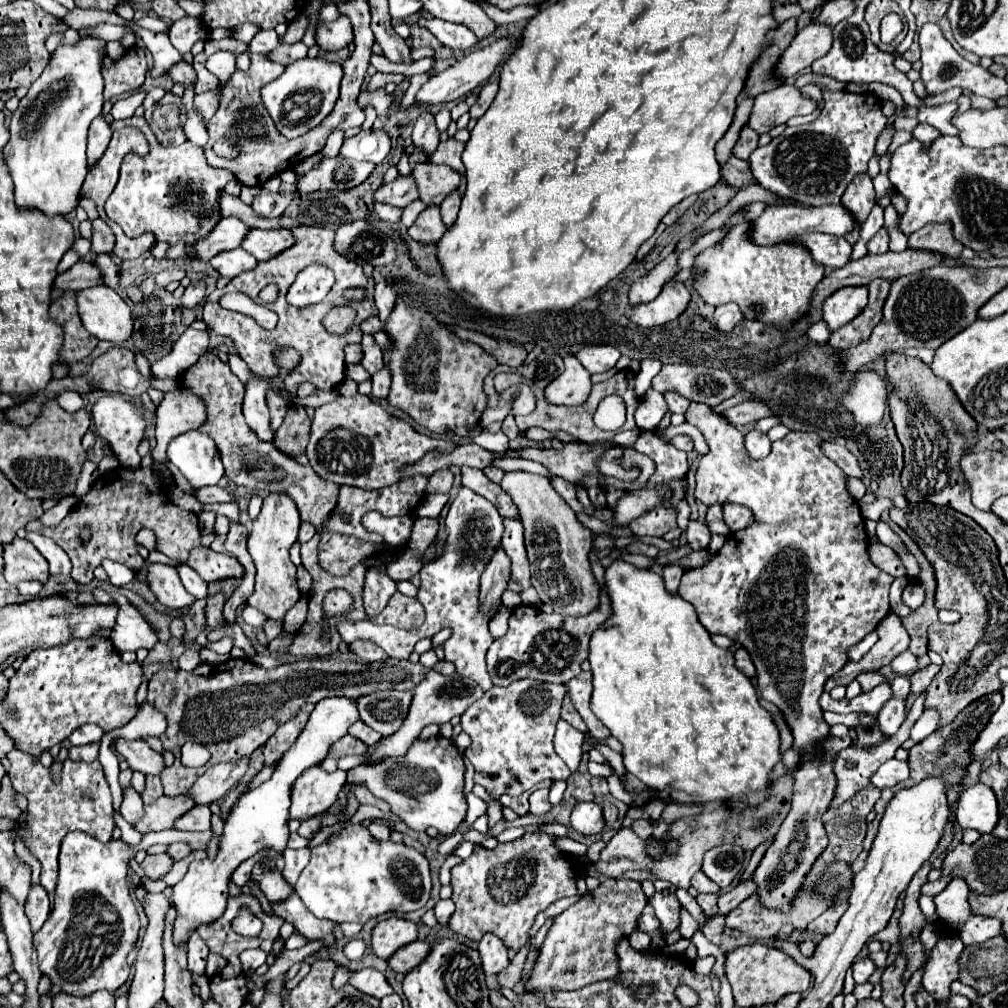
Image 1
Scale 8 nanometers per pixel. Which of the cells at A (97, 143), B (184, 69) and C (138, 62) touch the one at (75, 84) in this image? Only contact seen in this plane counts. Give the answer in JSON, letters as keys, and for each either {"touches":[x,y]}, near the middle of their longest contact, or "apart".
{"A":{"touches":[86,139]},"B":"apart","C":{"touches":[104,83]}}

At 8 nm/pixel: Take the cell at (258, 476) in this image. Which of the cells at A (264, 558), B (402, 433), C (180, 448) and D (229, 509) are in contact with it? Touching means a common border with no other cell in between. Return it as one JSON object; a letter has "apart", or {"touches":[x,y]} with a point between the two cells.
{"A":{"touches":[290,498]},"B":{"touches":[322,477]},"C":{"touches":[216,448]},"D":"apart"}

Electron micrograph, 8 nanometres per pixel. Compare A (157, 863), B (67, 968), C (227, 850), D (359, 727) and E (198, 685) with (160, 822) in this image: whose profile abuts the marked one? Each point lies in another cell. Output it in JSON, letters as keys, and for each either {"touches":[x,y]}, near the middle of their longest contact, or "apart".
{"A":"apart","B":{"touches":[157,830]},"C":"apart","D":"apart","E":{"touches":[174,795]}}

